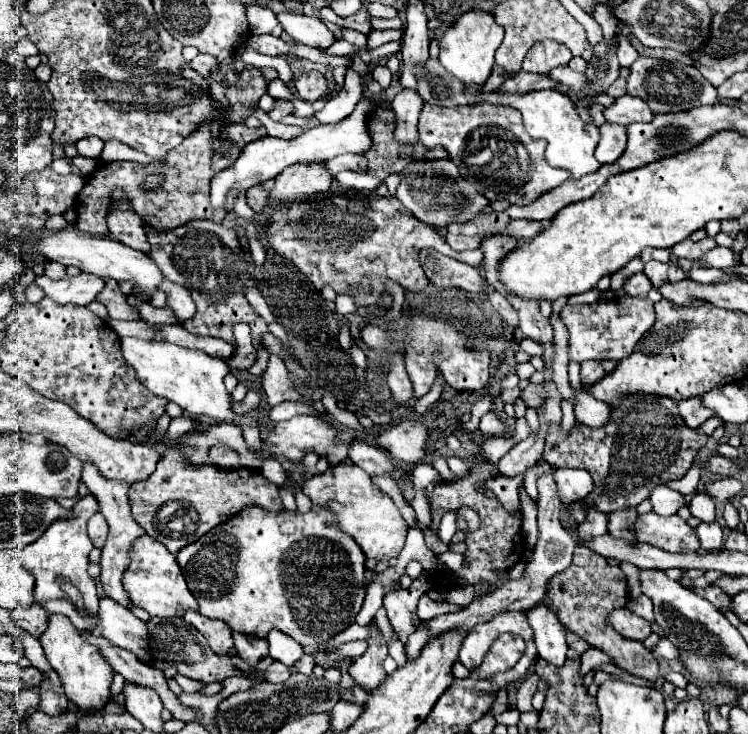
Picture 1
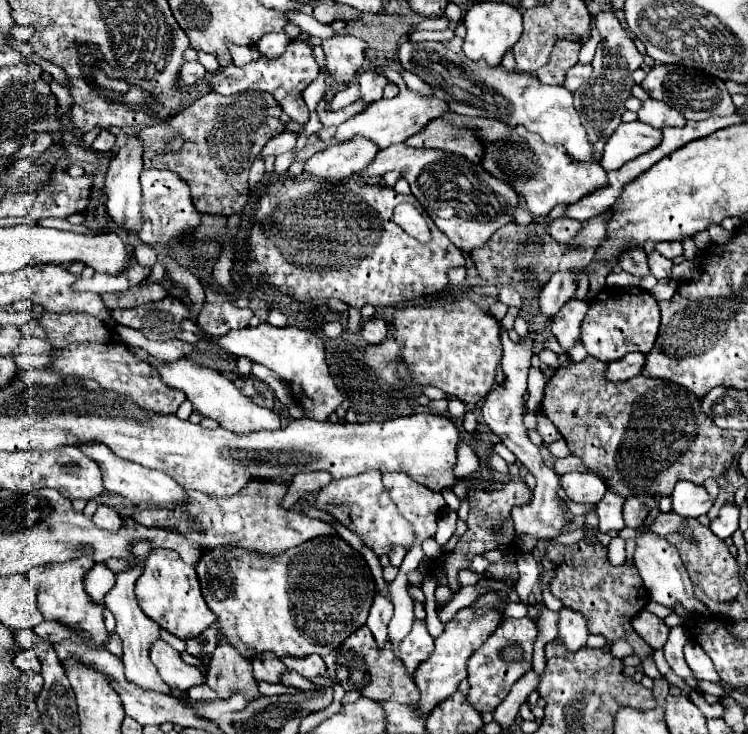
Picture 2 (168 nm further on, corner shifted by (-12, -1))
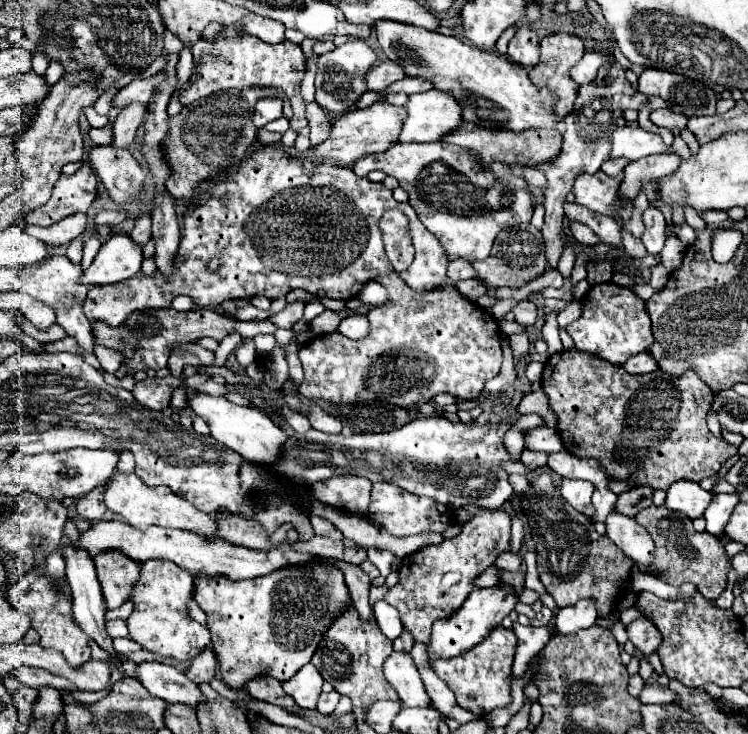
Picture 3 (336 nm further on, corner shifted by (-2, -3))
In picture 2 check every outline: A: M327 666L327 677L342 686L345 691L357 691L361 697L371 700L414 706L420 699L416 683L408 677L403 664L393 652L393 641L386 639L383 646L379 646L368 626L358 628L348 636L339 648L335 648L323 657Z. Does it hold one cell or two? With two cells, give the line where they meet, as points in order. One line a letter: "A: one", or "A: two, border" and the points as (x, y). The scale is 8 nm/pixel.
A: one

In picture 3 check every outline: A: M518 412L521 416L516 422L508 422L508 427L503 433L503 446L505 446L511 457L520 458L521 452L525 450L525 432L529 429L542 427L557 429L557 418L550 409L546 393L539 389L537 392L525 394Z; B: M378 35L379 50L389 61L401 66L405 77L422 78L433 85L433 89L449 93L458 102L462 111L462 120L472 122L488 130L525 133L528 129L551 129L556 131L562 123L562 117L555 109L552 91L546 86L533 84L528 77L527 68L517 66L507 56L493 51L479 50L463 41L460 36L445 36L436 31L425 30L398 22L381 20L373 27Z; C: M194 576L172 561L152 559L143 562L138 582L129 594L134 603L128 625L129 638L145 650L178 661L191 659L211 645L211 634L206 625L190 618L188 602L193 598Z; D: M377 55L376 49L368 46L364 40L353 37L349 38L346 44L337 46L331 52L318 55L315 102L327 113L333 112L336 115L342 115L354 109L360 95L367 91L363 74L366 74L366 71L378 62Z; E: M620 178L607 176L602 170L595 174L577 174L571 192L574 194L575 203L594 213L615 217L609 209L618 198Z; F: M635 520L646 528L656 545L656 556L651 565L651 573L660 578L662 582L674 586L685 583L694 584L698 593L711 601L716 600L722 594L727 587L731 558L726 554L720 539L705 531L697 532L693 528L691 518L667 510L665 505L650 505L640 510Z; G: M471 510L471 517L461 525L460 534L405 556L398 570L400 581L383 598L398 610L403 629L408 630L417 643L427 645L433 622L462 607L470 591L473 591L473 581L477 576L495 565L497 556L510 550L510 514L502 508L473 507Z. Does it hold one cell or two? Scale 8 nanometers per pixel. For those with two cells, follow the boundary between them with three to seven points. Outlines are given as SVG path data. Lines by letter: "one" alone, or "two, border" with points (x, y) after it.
A: two, border (521, 415), (535, 413), (541, 418), (543, 424)
B: one
C: one
D: one
E: one
F: one
G: one

